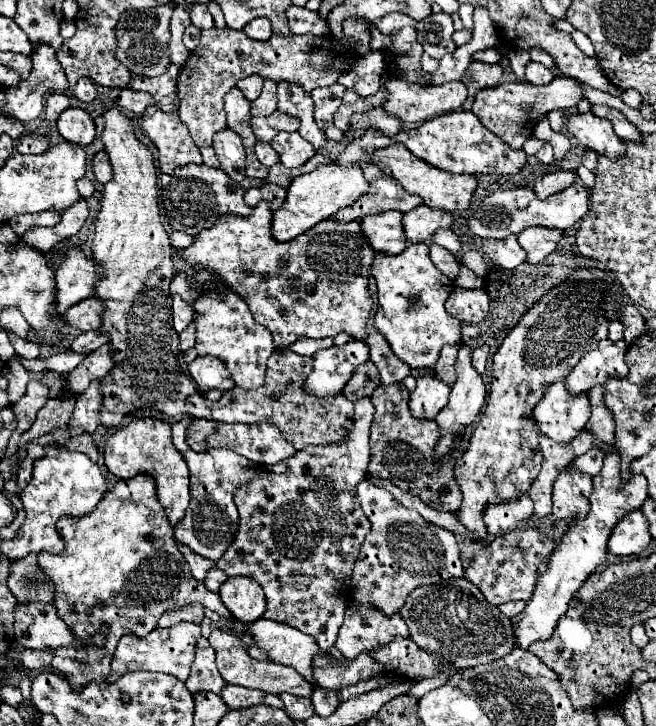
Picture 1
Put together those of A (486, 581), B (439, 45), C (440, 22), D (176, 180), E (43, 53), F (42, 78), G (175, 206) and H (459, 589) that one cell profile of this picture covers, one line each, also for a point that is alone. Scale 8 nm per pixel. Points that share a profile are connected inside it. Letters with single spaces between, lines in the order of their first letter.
A
B C
D G
E F
H

